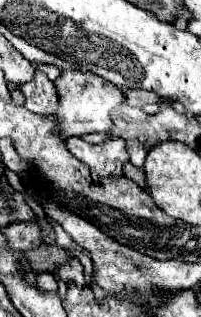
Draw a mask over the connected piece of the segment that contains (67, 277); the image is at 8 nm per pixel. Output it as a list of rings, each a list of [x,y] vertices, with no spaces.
[[[69,258],[65,264],[61,264],[57,270],[53,270],[55,280],[63,280],[63,282],[75,282],[81,288],[85,286],[85,278],[83,278],[83,266],[77,258]]]

